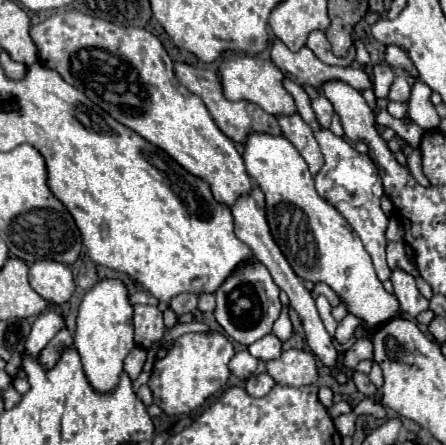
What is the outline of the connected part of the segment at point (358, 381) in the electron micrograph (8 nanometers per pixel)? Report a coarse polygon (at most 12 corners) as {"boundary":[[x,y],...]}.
{"boundary":[[362,372],[352,374],[352,382],[362,394],[376,392],[374,384]]}

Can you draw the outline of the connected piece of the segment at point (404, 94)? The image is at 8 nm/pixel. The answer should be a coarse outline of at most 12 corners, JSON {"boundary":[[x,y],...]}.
{"boundary":[[396,76],[390,86],[390,100],[408,100],[410,84]]}

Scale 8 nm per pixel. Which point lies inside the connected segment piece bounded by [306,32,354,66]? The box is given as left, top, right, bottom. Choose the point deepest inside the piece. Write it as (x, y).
(317, 42)

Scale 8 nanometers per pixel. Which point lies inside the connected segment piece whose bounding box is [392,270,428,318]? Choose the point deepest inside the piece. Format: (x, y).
(411, 301)

